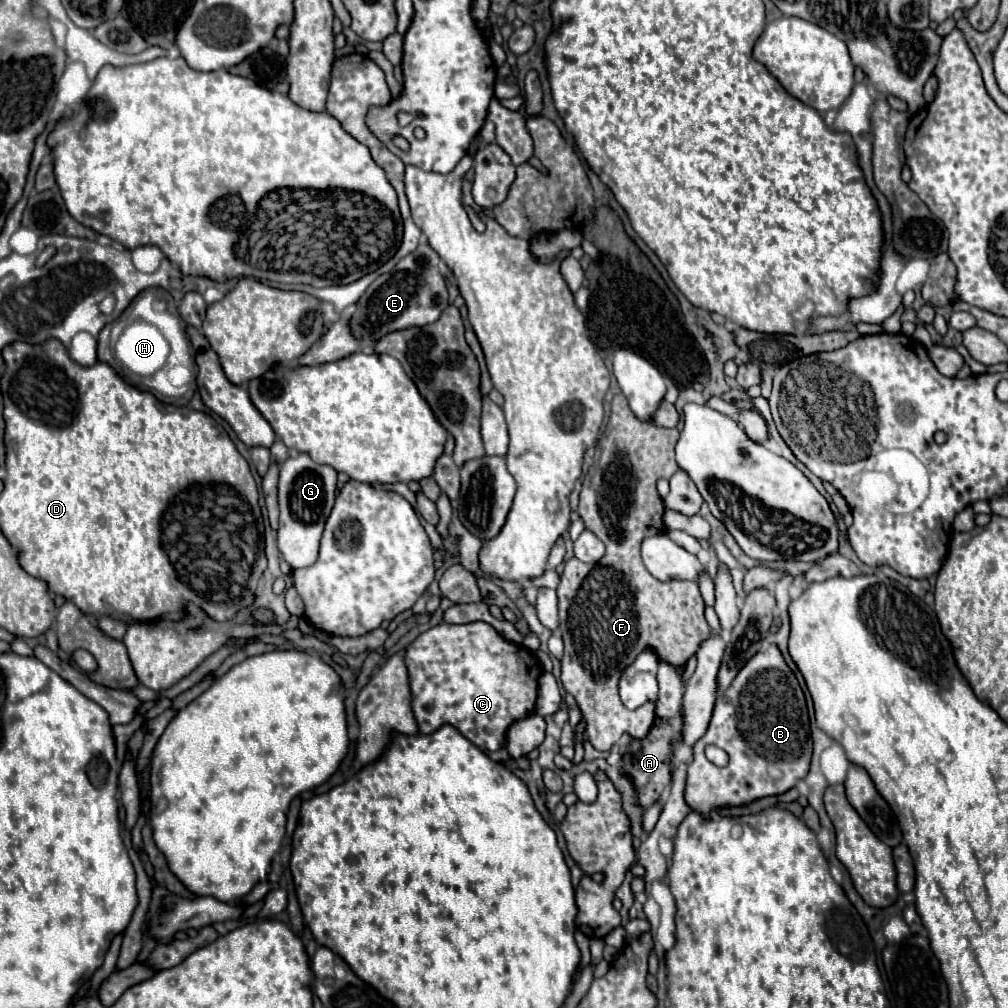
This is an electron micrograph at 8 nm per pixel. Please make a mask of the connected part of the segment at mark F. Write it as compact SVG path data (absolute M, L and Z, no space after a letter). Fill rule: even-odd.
M616 394L612 398L612 412L610 412L610 420L606 424L606 430L602 434L602 438L598 440L598 450L594 454L594 464L590 466L588 474L584 476L584 482L582 482L582 492L580 492L580 506L578 506L578 514L580 518L584 520L584 526L586 530L594 532L598 538L602 538L602 542L606 544L606 556L598 562L598 564L586 564L582 560L576 560L576 558L570 558L564 566L564 572L560 576L560 584L556 588L558 592L558 606L560 606L560 632L562 632L562 638L564 638L564 656L562 656L562 684L566 688L566 692L570 692L580 710L582 710L582 718L584 722L588 724L586 728L586 738L592 742L592 746L596 750L602 750L602 752L608 752L620 738L622 732L628 732L632 738L644 738L650 728L652 728L652 722L656 718L655 704L646 703L642 705L638 710L628 710L622 702L620 702L620 696L618 692L618 678L622 674L622 668L626 668L630 662L634 662L634 658L642 652L642 648L654 648L654 652L660 656L660 660L664 662L670 662L674 666L684 666L686 660L696 652L696 648L700 648L700 644L704 640L708 640L708 636L712 634L710 632L710 626L704 618L704 600L700 596L700 590L698 590L698 584L696 582L686 582L686 580L672 580L672 582L662 582L662 580L656 580L644 566L642 558L640 558L640 544L644 538L648 538L648 532L650 536L656 536L656 534L662 534L664 532L664 502L656 490L656 482L660 478L666 478L666 476L672 476L676 470L678 470L678 464L676 464L676 440L680 438L680 430L666 430L662 426L656 426L656 424L642 424L640 420L636 420L636 416L630 412L626 400L622 394Z

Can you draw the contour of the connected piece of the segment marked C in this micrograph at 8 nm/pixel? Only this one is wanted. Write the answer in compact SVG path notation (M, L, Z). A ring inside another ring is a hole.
M440 622L408 644L404 662L420 734L432 734L450 724L480 750L496 752L504 746L508 728L536 710L540 662L528 648L504 640L490 624Z

